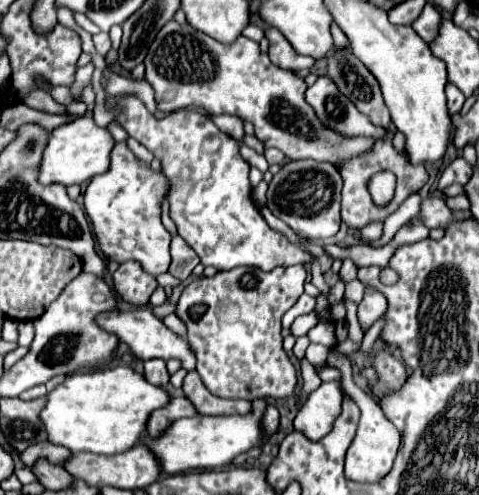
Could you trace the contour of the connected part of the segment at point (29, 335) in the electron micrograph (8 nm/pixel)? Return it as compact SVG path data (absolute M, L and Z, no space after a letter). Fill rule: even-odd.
M20 321L18 323L18 345L24 345L24 347L30 347L34 339L34 327L30 321Z

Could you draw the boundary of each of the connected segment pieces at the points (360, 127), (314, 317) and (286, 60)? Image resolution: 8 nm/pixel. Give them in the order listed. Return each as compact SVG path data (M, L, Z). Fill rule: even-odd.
M318 77L318 81L306 89L306 101L314 107L320 121L342 135L372 135L384 137L386 131L368 123L354 103L344 97L330 77Z
M310 311L308 315L298 317L298 319L292 323L290 331L292 331L294 337L300 337L300 335L306 335L316 323L318 323L318 313L316 313L316 311Z
M270 27L266 29L266 39L270 41L270 61L276 65L276 67L282 67L282 69L310 69L314 65L314 59L312 57L302 57L298 55L292 45L288 43L288 39L276 31L276 27Z

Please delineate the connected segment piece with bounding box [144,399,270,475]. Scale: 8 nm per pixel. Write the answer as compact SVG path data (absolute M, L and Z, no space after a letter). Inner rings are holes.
M254 399L252 411L246 415L196 415L188 419L178 419L176 423L172 423L172 427L168 427L168 433L164 433L160 439L146 441L144 437L144 443L152 447L152 451L156 451L156 457L160 459L166 475L190 469L226 467L232 465L232 461L238 455L254 447L262 447L270 441L270 435L262 425L264 411L266 411L264 399Z

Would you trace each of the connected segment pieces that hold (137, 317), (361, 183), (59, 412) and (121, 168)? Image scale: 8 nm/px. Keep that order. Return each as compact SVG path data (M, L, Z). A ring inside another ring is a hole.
M116 309L116 311L110 311L110 313L104 313L104 315L98 315L98 323L110 331L110 333L116 333L120 341L128 343L130 351L140 357L142 361L146 359L178 359L182 363L182 367L186 371L192 371L194 365L196 365L196 355L192 351L192 347L188 345L188 341L180 335L176 335L172 329L168 329L162 319L158 319L150 309L132 309L132 311L122 311L122 309Z
M378 141L376 147L372 147L372 151L368 155L360 155L356 159L350 159L348 163L344 163L344 167L338 167L340 175L344 179L344 189L342 189L342 221L350 227L362 229L364 225L368 225L370 221L384 221L390 213L394 213L398 209L398 205L410 195L414 193L414 171L426 171L424 165L416 167L408 161L406 153L398 153L390 141ZM378 171L392 171L396 175L396 191L392 197L392 203L380 207L372 201L372 195L368 191L368 181L378 173Z
M106 367L66 377L52 393L42 411L48 439L64 445L74 453L90 451L100 455L116 455L132 449L146 433L152 411L170 403L170 393L164 387L152 385L132 367Z
M116 143L110 153L110 169L96 175L84 191L84 209L94 225L100 253L106 261L138 261L150 275L168 271L170 233L160 221L160 199L168 195L168 179L140 163L126 143Z

